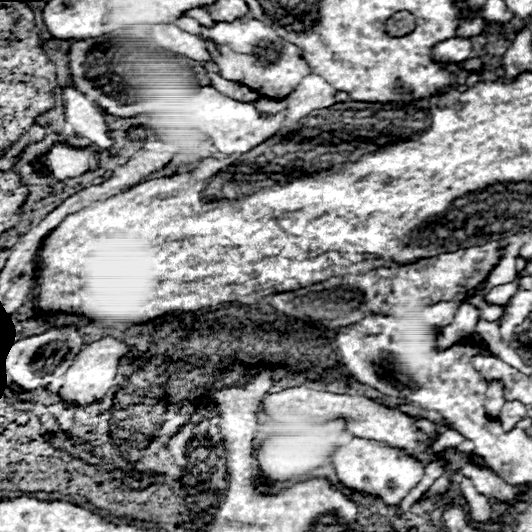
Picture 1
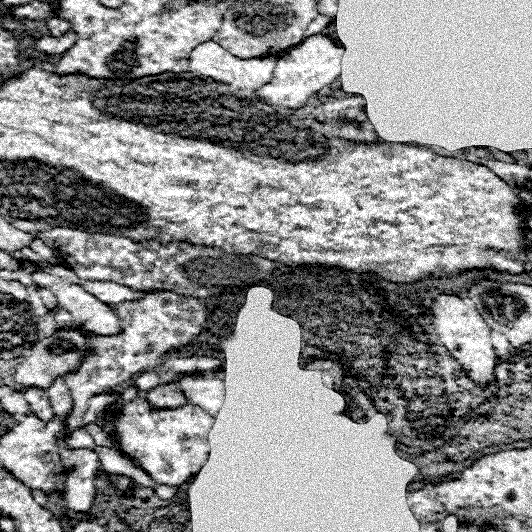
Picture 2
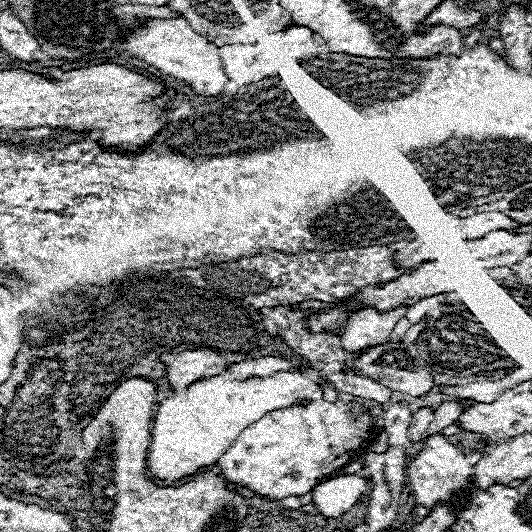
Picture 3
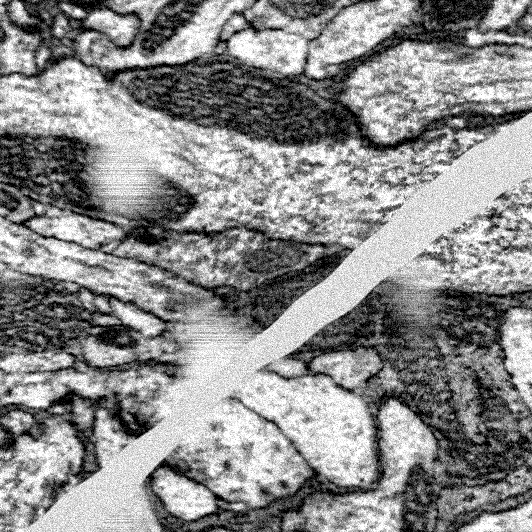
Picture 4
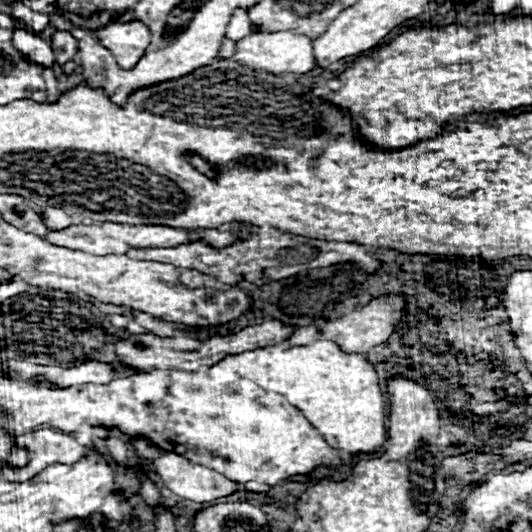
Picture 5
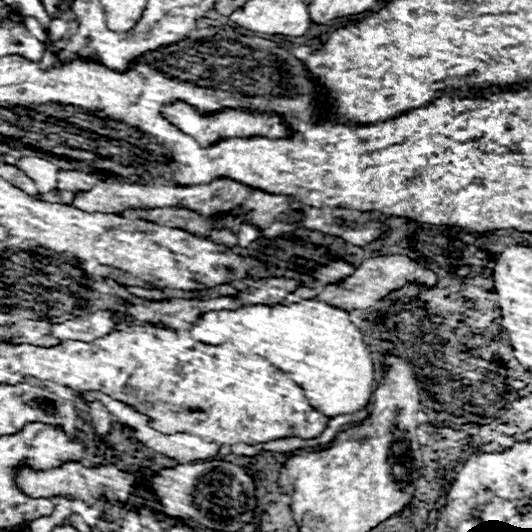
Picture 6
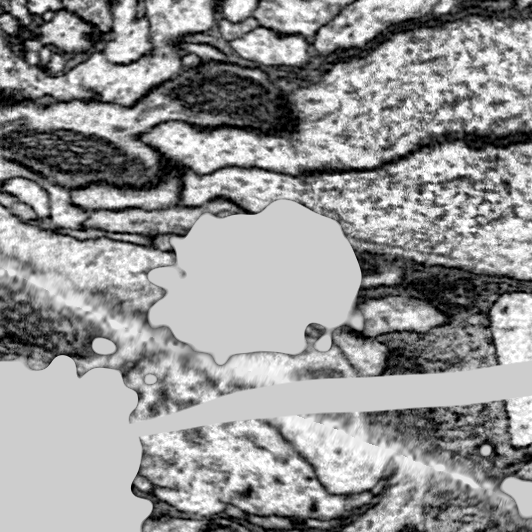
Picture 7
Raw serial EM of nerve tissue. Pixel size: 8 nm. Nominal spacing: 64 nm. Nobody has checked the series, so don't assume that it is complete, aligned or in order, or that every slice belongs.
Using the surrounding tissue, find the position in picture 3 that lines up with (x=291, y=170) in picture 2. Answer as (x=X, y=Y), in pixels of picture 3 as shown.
(x=195, y=166)

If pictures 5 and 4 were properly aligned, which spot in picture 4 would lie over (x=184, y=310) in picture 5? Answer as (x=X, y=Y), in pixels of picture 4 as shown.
(x=171, y=312)

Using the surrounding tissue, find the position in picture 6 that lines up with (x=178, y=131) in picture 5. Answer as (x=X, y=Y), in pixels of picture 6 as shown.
(x=169, y=89)

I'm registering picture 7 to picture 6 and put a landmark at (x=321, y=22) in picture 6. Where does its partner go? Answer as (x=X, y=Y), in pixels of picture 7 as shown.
(x=323, y=57)

